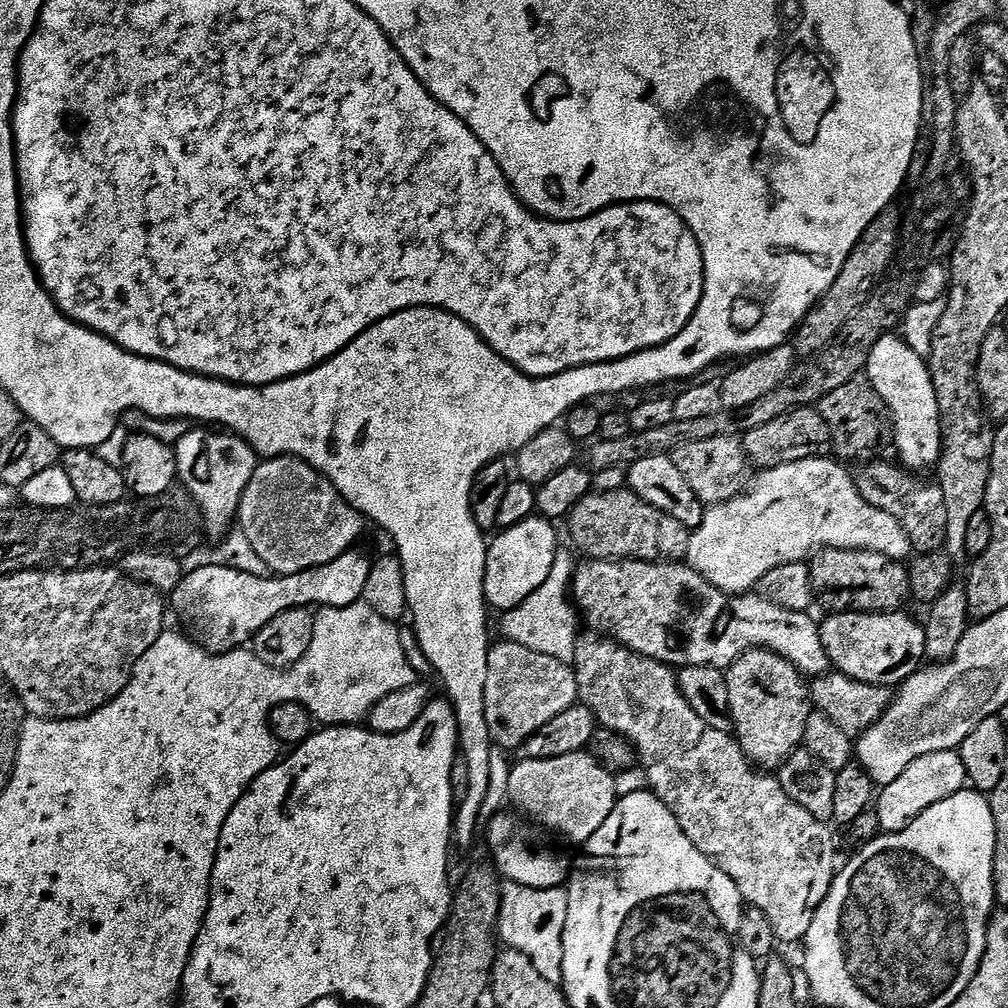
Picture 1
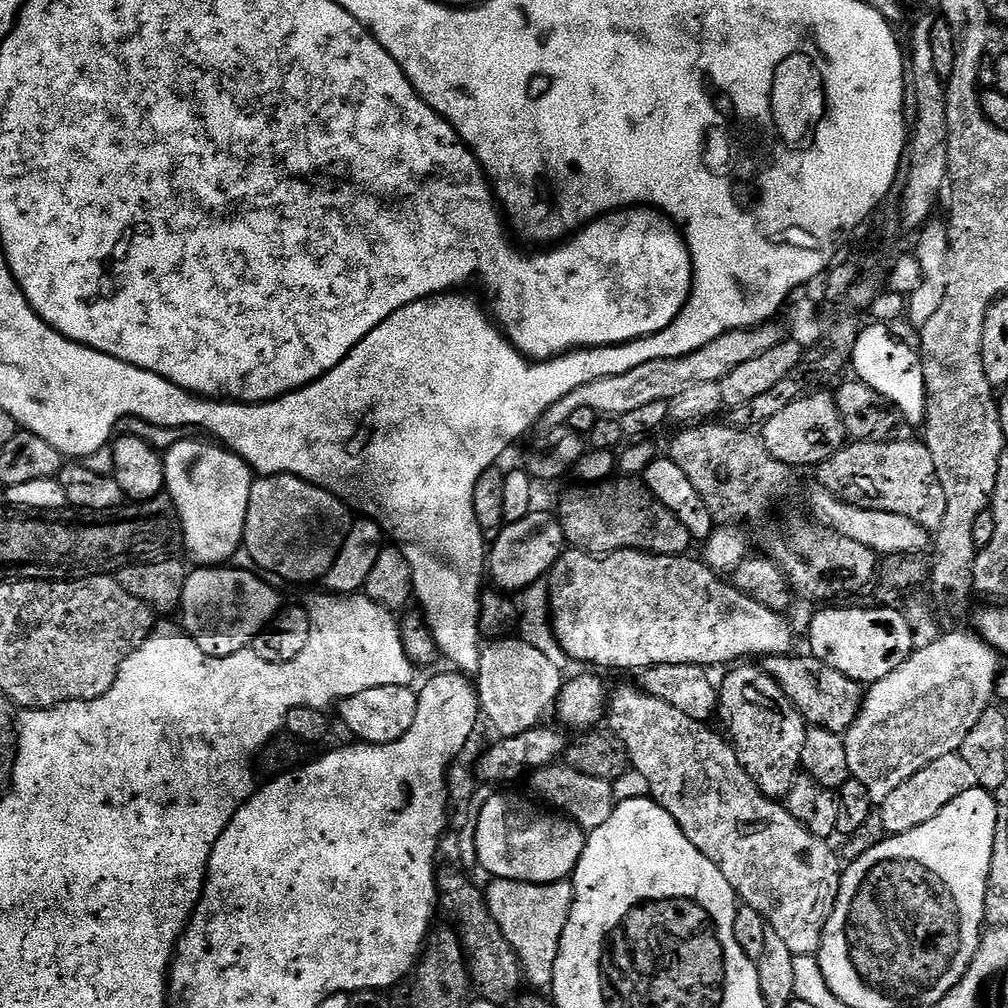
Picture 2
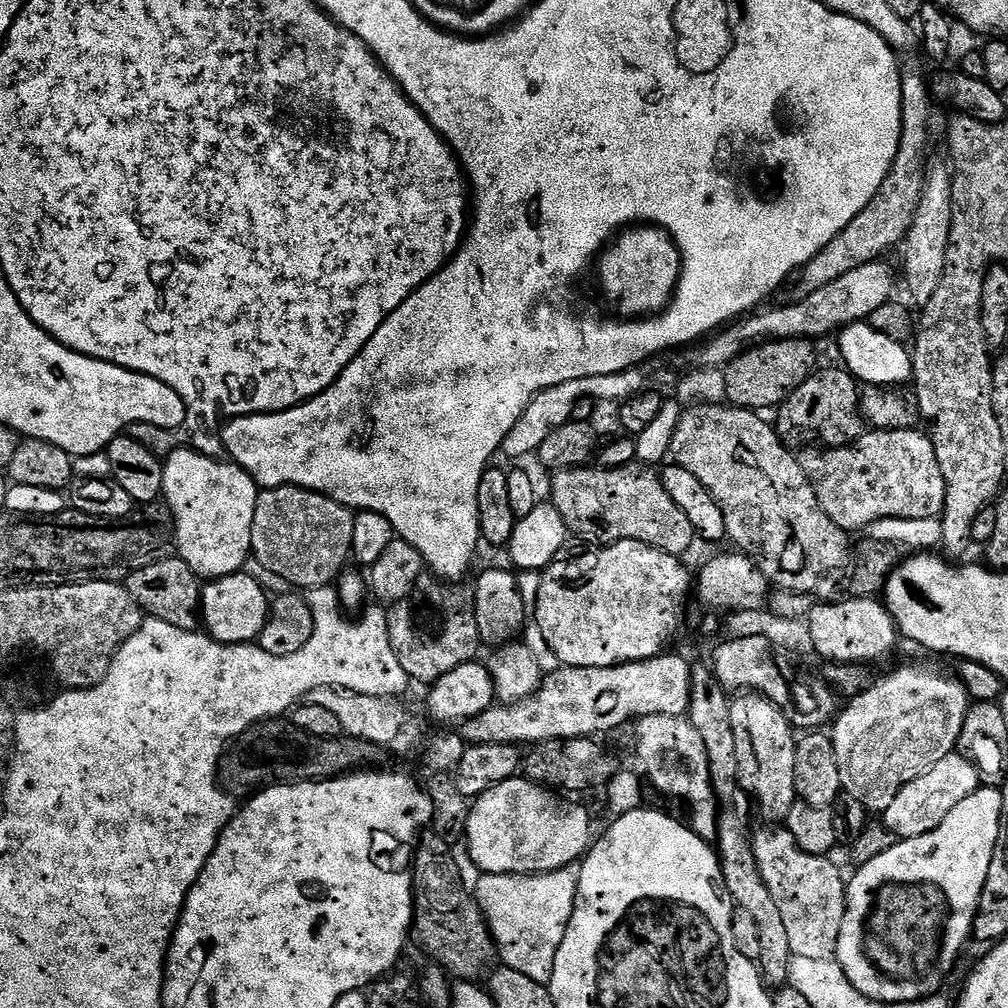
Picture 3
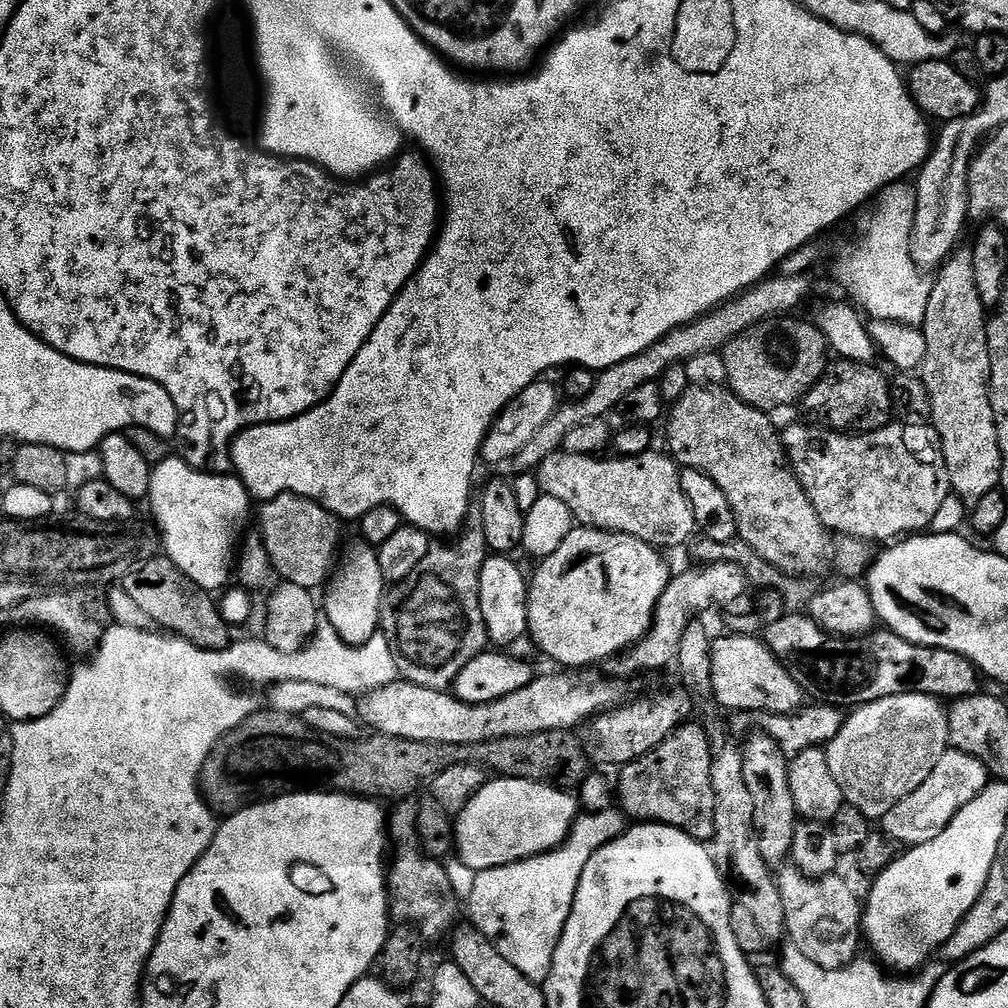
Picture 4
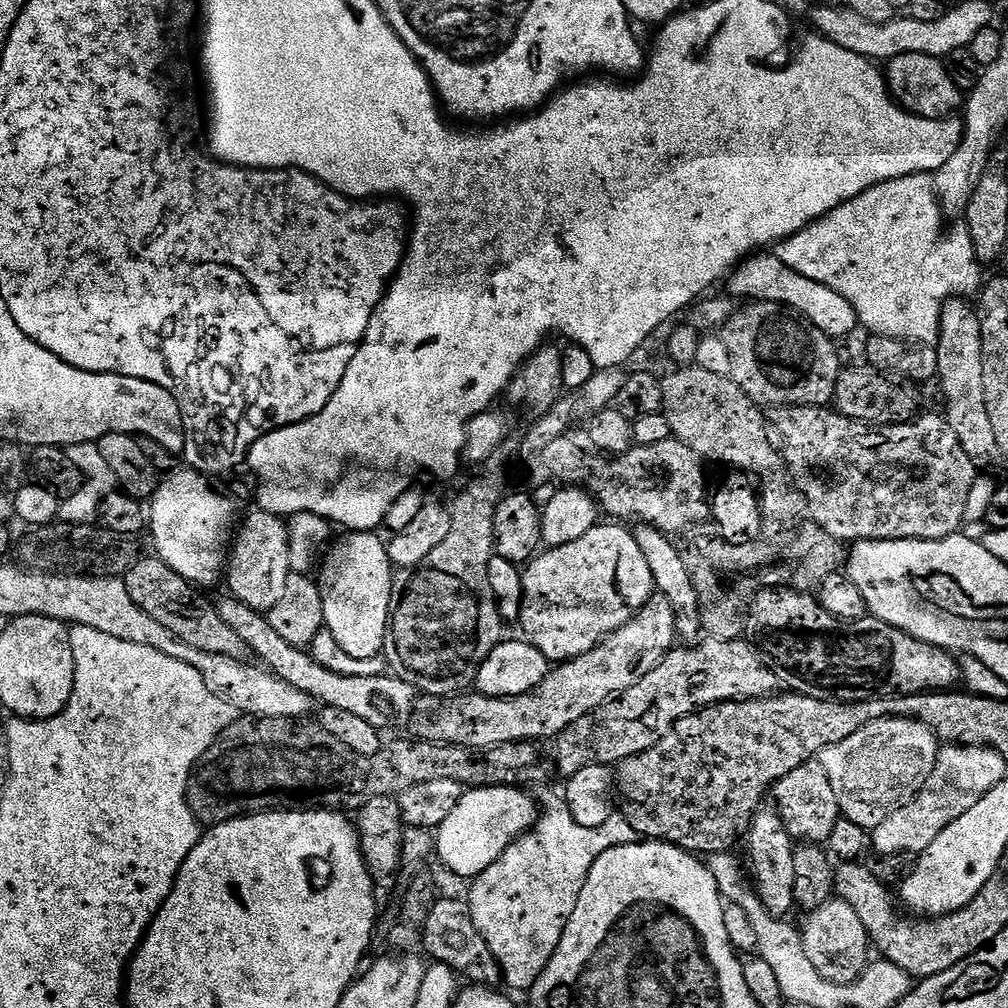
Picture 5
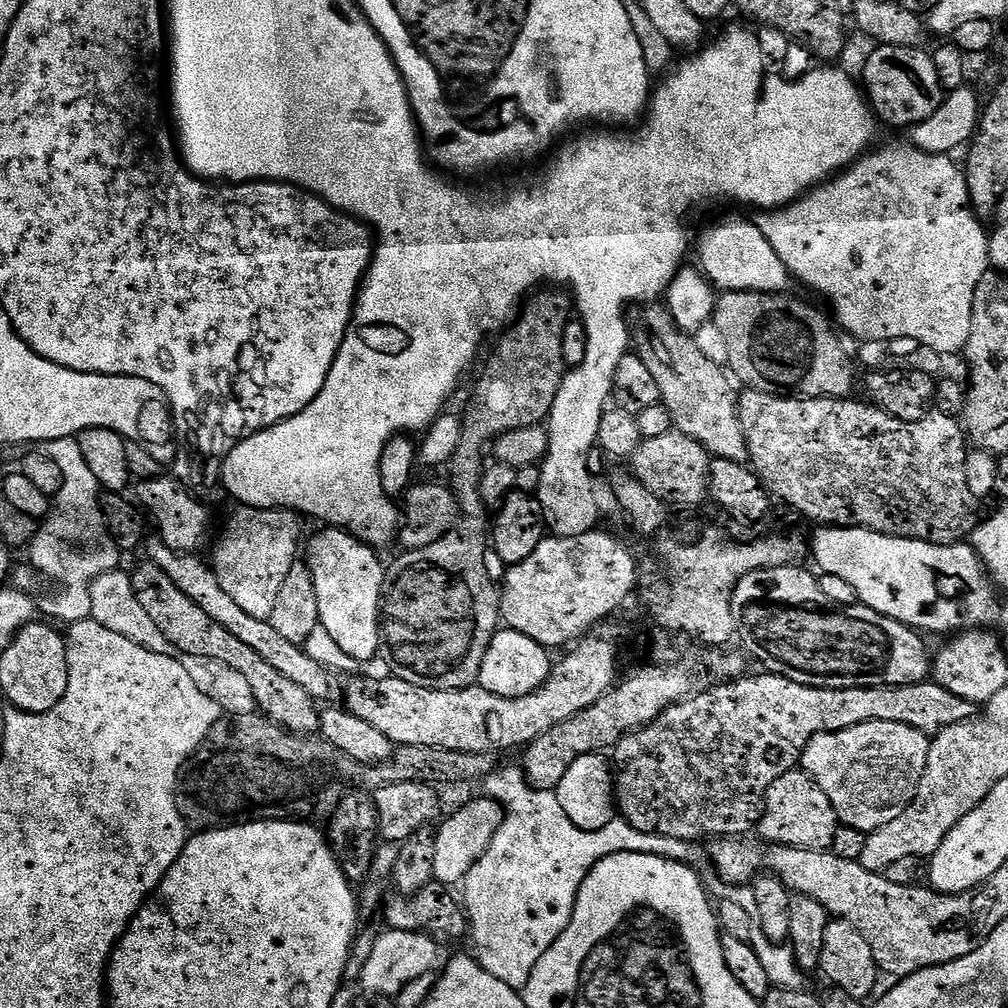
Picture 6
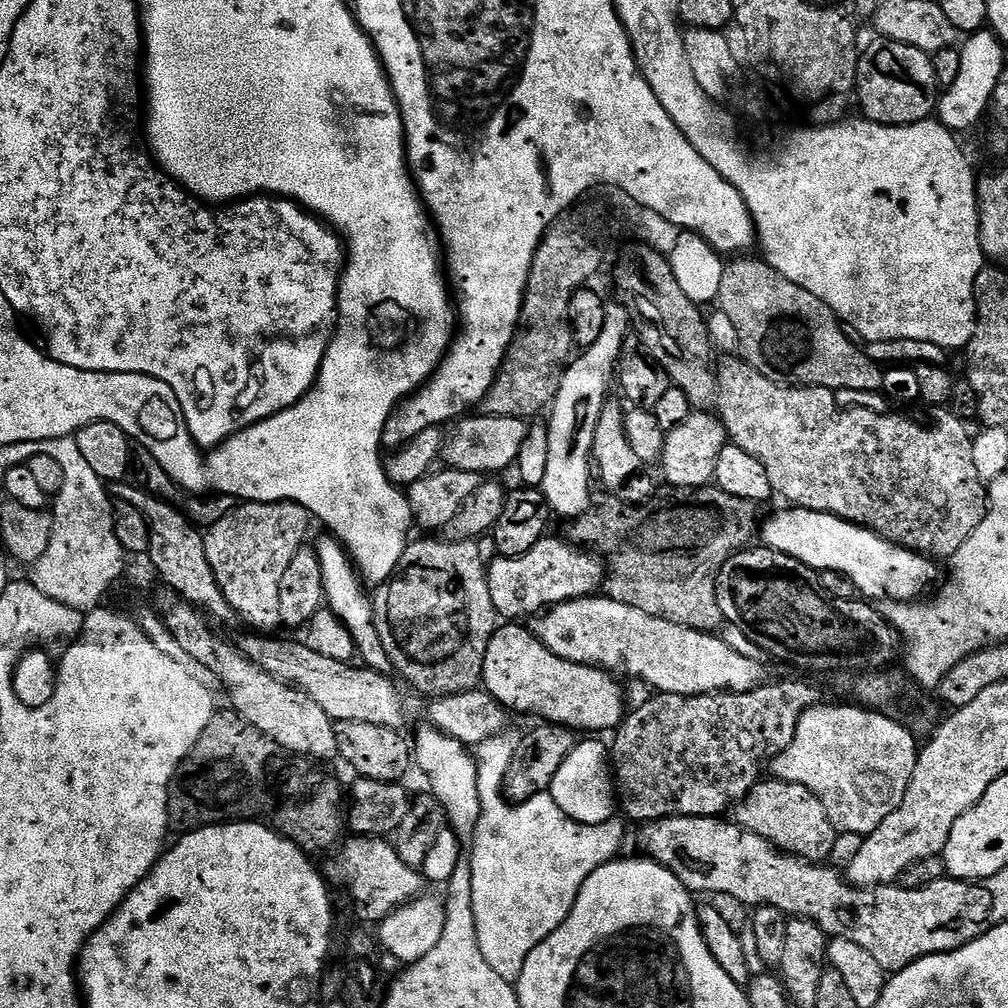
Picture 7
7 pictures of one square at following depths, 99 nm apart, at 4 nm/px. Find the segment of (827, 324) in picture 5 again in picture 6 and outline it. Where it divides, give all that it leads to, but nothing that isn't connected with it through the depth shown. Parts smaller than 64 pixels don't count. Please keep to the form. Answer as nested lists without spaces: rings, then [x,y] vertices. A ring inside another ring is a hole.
[[[732,216],[713,228],[708,228],[700,236],[700,262],[704,276],[711,281],[713,286],[721,293],[726,292],[775,292],[784,294],[794,284],[794,277],[788,267],[787,259],[774,246],[770,246],[770,238],[762,234],[759,223],[743,220],[740,216]]]

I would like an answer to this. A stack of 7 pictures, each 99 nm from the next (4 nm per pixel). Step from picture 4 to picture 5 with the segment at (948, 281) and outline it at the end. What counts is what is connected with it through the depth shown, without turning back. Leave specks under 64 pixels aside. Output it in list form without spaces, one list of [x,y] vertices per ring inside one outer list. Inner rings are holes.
[[[964,298],[947,300],[940,319],[940,337],[936,339],[935,350],[938,354],[937,377],[940,378],[942,388],[945,390],[946,422],[950,430],[958,438],[962,450],[968,455],[969,461],[984,460],[995,451],[994,432],[990,426],[990,416],[986,410],[986,394],[984,393],[984,343],[980,318],[975,307],[968,305]]]

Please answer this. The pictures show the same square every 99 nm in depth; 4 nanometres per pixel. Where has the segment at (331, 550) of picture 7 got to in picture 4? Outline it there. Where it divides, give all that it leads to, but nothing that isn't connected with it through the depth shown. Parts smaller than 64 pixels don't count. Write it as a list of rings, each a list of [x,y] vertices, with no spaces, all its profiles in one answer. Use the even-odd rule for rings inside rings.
[[[363,542],[355,543],[348,550],[345,549],[325,585],[326,596],[324,600],[322,598],[322,610],[327,623],[334,626],[340,640],[358,646],[364,645],[380,630],[386,581],[378,565],[377,551]]]

